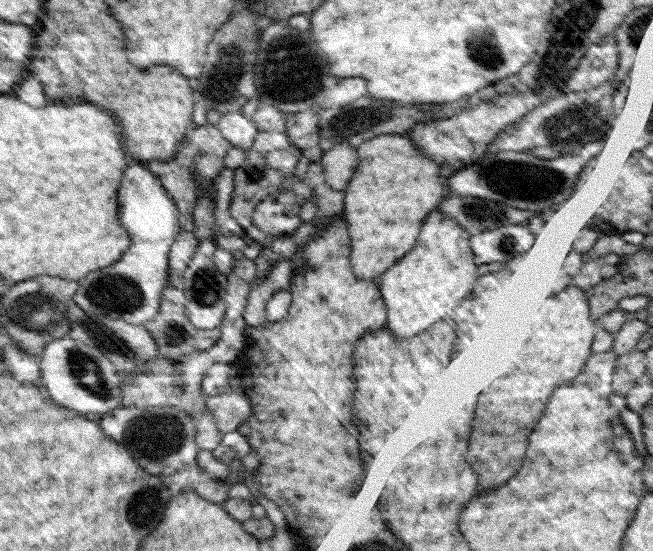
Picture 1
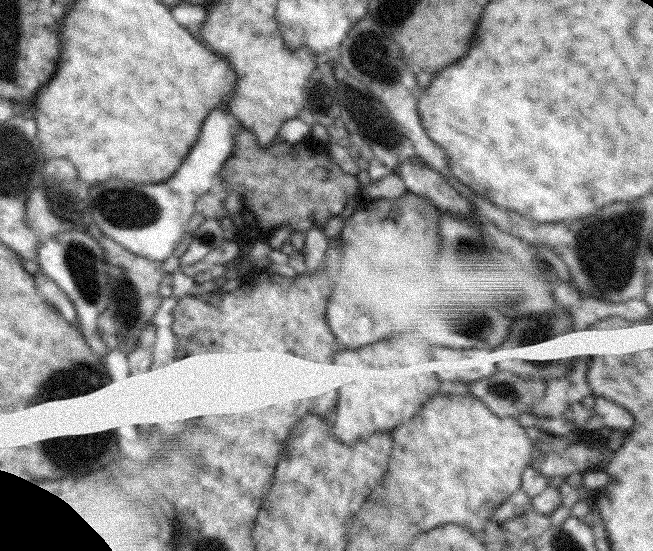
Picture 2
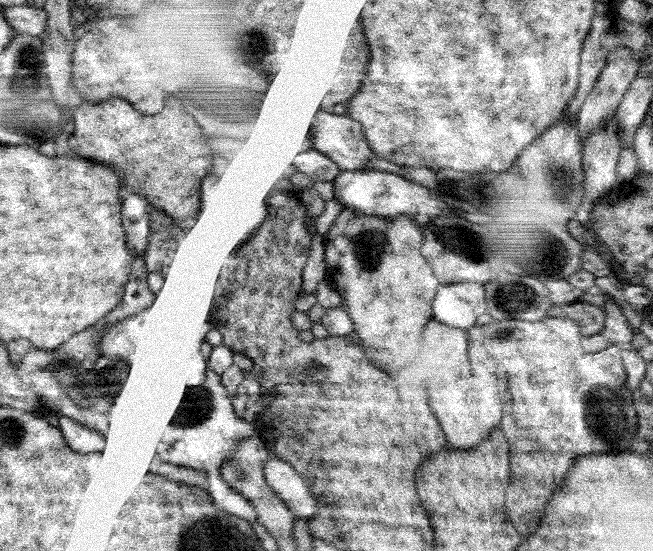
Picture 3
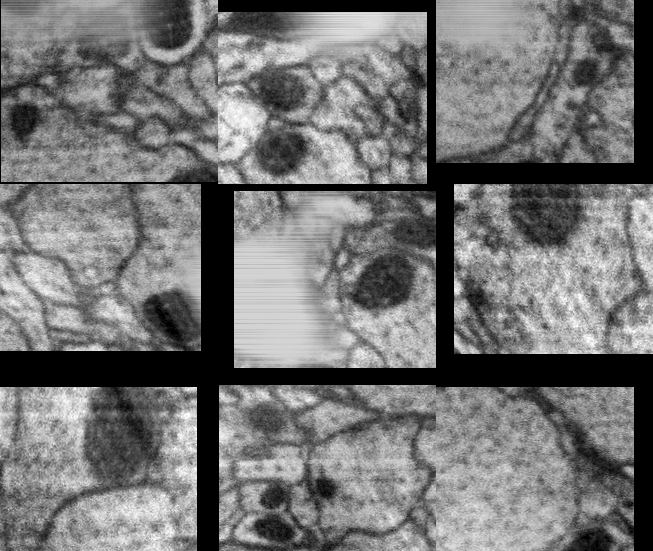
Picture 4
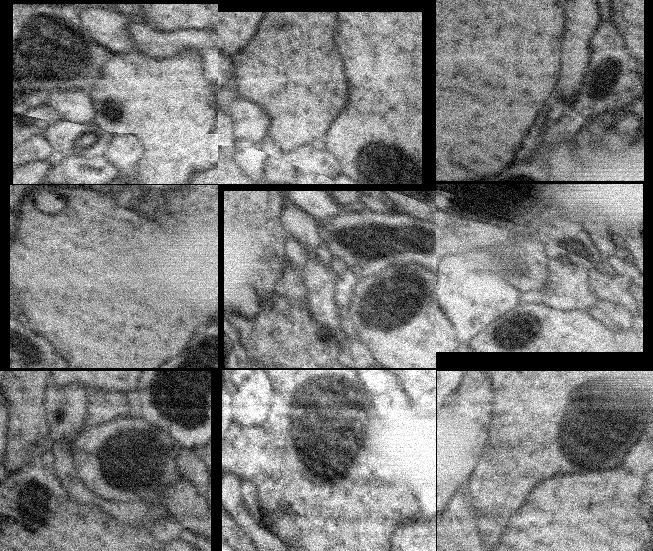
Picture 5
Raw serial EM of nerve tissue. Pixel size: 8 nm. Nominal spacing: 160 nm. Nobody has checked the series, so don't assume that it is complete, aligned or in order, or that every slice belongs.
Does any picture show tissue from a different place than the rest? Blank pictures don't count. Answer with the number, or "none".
none

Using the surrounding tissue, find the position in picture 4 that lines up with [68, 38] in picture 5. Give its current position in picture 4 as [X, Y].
[282, 420]

